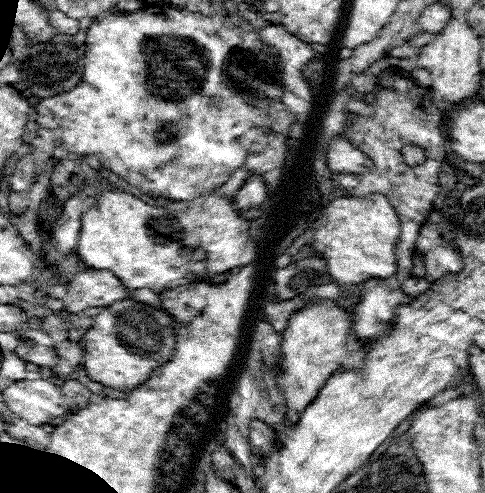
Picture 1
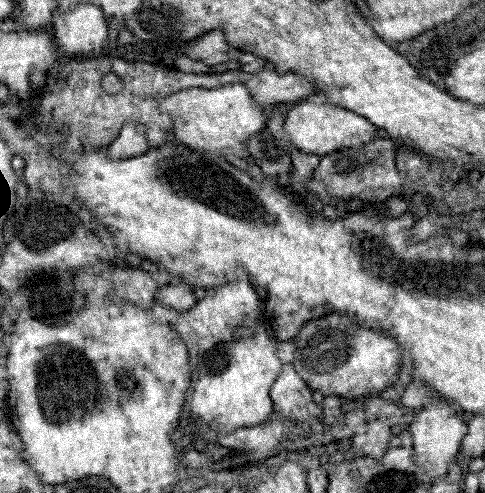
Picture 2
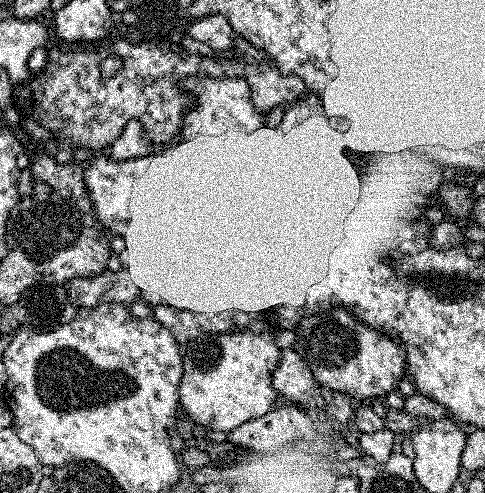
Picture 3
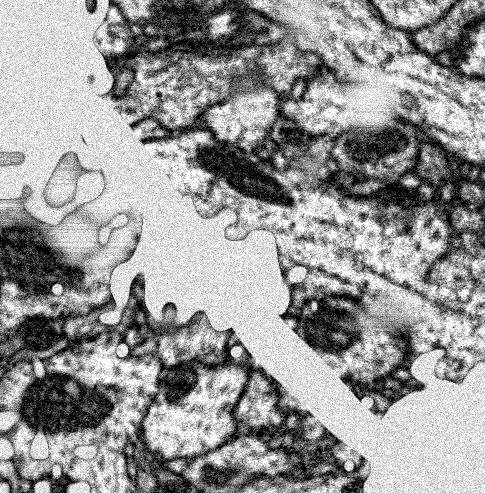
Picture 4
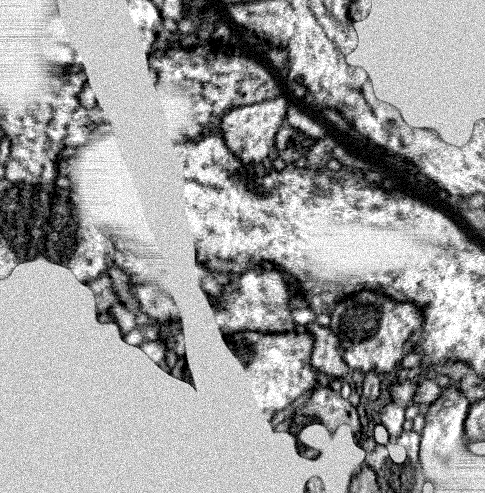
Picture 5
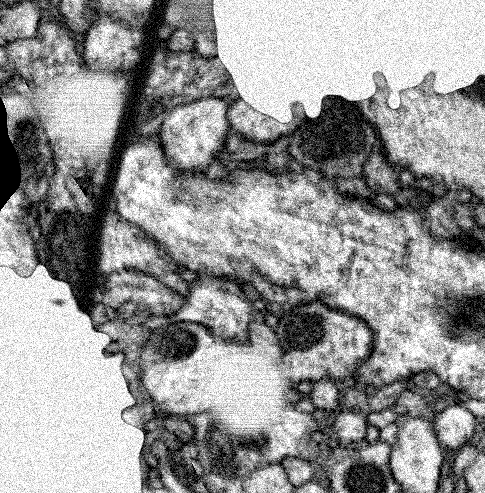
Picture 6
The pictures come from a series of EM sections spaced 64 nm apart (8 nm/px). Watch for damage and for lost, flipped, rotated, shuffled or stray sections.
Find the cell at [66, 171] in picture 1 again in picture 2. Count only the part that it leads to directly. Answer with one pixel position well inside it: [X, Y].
[195, 462]

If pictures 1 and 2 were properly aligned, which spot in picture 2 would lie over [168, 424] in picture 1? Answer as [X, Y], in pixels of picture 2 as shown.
[427, 300]

